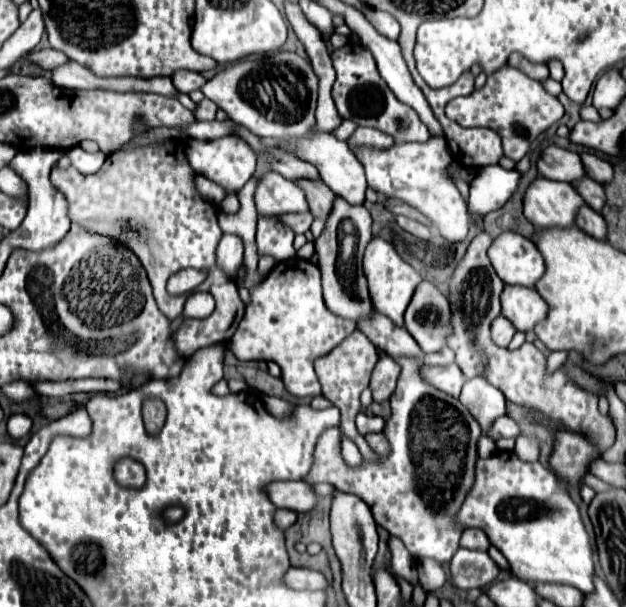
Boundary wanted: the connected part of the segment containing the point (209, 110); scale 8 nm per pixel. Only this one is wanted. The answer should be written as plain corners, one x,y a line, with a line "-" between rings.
204,99
202,103
198,103
198,109
196,109
196,119
200,121
212,121
214,115
216,115
216,105
210,101
210,99

